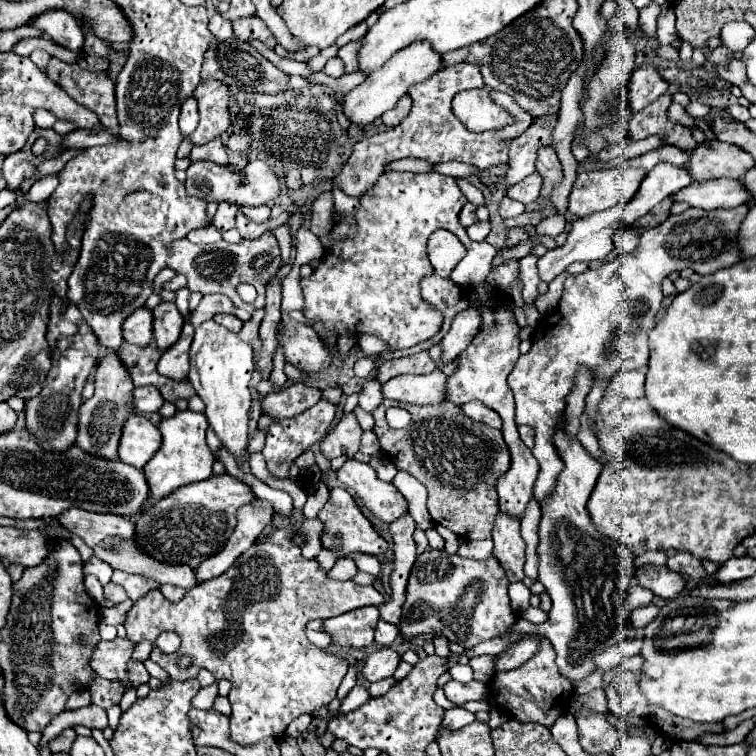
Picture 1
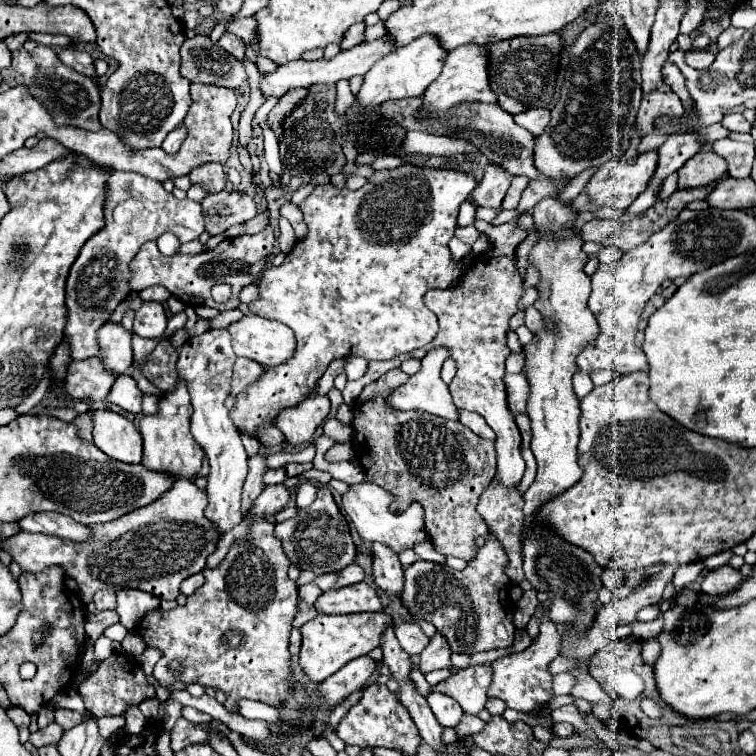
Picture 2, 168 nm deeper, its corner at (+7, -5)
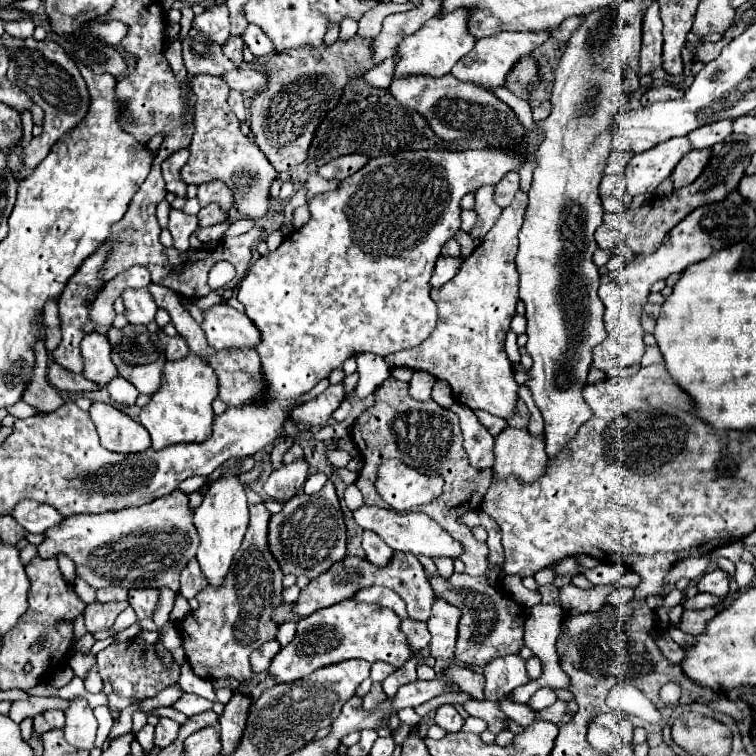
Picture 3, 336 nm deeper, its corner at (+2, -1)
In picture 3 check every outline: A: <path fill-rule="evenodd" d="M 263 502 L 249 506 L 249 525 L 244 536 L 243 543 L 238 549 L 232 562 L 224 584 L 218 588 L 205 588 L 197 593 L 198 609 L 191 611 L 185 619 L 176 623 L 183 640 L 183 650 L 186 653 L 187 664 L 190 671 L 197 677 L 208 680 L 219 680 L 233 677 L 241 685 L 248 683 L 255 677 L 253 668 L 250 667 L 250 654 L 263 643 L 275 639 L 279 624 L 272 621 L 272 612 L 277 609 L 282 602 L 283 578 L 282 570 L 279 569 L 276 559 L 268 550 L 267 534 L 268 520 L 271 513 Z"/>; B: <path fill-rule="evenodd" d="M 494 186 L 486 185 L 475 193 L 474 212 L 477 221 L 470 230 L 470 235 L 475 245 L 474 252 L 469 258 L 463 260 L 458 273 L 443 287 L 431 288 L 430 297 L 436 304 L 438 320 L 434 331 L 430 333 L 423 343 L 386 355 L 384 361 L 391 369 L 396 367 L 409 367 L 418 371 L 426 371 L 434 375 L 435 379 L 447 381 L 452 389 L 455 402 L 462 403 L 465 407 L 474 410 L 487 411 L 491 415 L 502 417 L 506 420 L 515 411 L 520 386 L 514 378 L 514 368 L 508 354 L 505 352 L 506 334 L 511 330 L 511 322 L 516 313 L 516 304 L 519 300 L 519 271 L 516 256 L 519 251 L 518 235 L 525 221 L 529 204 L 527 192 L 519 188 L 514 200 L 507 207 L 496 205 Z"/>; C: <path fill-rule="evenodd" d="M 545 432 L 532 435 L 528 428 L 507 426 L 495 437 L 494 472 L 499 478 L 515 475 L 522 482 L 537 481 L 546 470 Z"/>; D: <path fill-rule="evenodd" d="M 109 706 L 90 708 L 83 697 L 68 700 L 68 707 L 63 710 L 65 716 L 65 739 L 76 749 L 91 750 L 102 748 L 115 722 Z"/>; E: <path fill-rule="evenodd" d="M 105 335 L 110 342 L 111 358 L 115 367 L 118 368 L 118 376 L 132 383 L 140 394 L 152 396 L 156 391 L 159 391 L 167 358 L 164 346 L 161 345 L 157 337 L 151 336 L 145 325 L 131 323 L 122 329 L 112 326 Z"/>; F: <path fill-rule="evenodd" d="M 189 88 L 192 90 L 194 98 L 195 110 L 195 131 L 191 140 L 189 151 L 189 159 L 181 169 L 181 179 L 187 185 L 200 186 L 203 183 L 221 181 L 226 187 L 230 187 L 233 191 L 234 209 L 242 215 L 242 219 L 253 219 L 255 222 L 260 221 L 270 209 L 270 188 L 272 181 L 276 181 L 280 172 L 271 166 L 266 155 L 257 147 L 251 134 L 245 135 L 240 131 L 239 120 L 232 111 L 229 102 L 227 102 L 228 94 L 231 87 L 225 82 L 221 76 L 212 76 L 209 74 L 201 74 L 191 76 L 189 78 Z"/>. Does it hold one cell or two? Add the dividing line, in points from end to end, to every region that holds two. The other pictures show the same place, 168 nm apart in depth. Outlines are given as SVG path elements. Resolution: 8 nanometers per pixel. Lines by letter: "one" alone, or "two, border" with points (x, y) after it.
A: one
B: two, border (501, 208), (500, 214), (477, 246)
C: one
D: two, border (93, 710), (93, 716), (98, 725), (93, 742), (94, 746)
E: one
F: one

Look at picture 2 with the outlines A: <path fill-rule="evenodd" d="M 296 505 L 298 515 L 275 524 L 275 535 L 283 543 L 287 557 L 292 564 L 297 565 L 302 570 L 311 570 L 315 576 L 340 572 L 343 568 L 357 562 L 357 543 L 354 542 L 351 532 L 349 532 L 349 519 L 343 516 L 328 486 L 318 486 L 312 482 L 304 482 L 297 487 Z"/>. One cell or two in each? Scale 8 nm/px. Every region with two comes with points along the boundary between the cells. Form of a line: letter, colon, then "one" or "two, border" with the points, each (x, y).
A: two, border (318, 486), (312, 503), (309, 506), (298, 508)

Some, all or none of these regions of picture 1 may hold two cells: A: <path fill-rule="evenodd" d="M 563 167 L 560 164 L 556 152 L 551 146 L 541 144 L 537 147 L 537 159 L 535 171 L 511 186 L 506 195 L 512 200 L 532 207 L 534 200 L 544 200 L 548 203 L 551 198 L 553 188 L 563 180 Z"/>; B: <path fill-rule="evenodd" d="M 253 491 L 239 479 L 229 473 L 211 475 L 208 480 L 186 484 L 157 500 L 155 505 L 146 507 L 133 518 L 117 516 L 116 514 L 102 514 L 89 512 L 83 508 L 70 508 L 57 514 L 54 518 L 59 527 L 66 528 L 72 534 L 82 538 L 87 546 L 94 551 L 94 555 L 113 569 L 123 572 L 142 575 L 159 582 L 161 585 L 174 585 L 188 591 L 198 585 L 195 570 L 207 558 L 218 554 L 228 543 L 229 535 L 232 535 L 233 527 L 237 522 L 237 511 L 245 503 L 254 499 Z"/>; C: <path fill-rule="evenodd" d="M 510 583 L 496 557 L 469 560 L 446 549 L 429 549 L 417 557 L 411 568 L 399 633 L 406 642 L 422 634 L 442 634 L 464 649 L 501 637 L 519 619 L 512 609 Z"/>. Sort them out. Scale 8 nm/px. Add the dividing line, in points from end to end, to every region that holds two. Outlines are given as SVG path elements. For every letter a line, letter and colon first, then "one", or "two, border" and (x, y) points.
A: two, border (535, 170), (542, 179), (542, 187), (539, 191), (540, 199)
B: two, border (132, 518), (135, 542), (143, 553), (167, 564), (185, 564), (194, 570)
C: one

